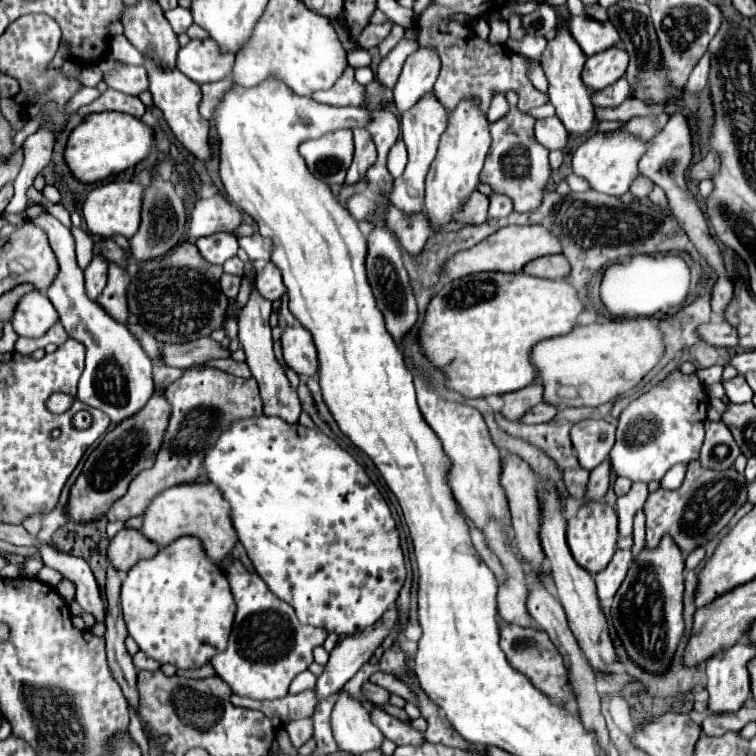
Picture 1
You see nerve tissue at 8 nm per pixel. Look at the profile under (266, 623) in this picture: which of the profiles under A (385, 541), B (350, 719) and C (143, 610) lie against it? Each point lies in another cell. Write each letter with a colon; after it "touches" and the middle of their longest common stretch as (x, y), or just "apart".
A: touches (289, 604)
B: apart
C: touches (234, 615)

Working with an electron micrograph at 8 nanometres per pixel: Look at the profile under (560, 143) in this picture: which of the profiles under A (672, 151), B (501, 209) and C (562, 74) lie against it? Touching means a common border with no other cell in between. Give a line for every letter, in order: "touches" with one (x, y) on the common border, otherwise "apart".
A: apart
B: apart
C: touches (563, 124)

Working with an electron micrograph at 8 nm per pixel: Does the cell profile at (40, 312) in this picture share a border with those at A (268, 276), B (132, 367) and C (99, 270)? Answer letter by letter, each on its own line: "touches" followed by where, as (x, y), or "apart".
A: apart
B: touches (52, 306)
C: apart

